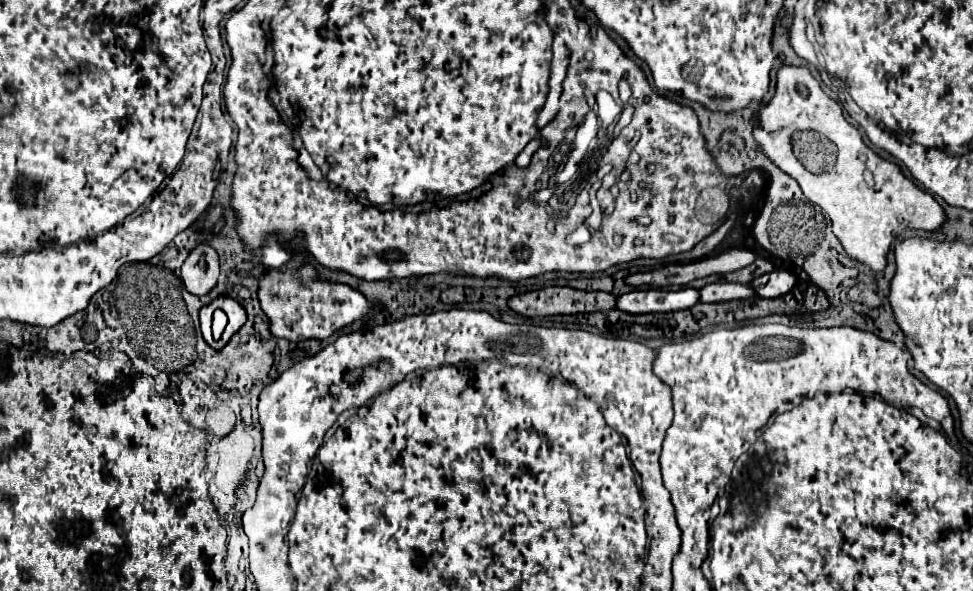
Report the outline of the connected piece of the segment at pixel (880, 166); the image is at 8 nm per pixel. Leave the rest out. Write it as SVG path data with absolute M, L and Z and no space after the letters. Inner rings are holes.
M783 65L777 71L775 95L769 103L761 105L757 123L759 125L753 129L753 137L761 153L765 153L765 157L799 183L803 195L829 215L833 233L845 251L853 259L869 265L873 271L885 269L891 233L895 233L901 223L919 225L917 229L923 231L935 231L943 225L945 213L939 203L925 189L919 189L911 179L907 179L899 165L881 159L863 143L859 129L847 123L841 105L821 91L807 67ZM801 129L819 131L837 145L837 163L829 173L813 175L793 155L791 135Z

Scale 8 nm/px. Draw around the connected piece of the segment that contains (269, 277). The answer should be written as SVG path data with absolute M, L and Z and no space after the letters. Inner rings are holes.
M311 265L299 269L297 275L291 273L267 273L259 283L259 301L261 309L269 319L269 331L277 339L287 341L305 341L305 339L325 339L331 337L341 327L373 315L373 301L367 301L359 291L349 289L349 285L339 283L321 283L315 279L317 273Z

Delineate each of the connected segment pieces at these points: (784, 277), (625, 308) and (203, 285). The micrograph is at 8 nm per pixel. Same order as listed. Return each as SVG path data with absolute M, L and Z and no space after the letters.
M771 271L749 281L749 287L753 287L757 297L775 299L789 293L795 287L795 275L789 271Z
M683 287L677 291L643 289L643 291L631 291L631 293L619 295L615 309L631 315L669 313L669 311L691 309L695 303L699 303L699 293L693 287Z
M197 245L181 267L181 279L189 293L207 295L219 279L219 257L213 247Z

